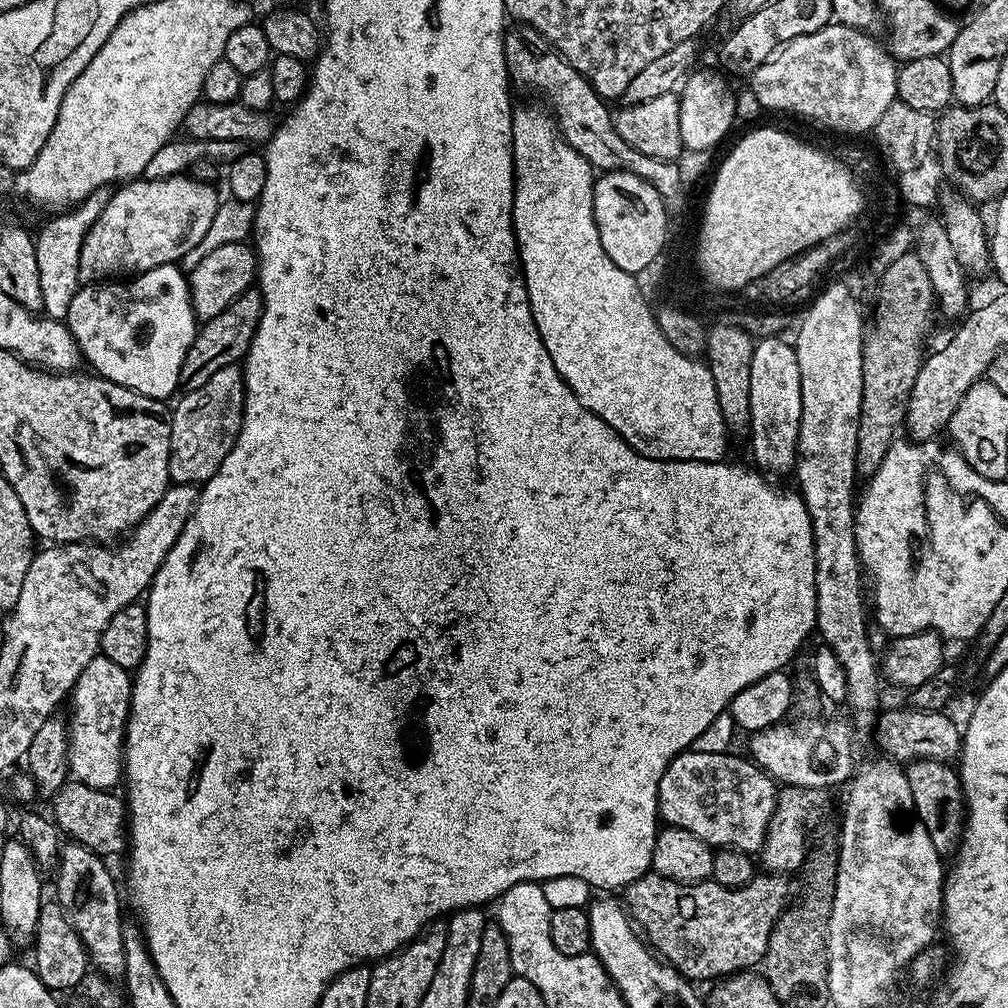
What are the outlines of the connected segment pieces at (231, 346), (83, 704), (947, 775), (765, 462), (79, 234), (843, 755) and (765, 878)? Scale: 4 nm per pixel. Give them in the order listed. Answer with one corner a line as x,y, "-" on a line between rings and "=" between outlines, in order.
253,286
230,302
222,314
203,321
196,329
196,337
186,354
186,362
182,362
179,391
186,393
198,390
198,386
204,385
217,370
222,370
222,366
240,364
258,330
263,313
264,300
260,297
259,287
=
97,654
93,660
78,674
78,682
70,693
72,716
68,721
68,770
79,783
95,788
115,789
124,775
124,731
128,725
130,702
132,701
132,681
129,669
110,662
103,654
=
914,760
907,765
910,795
914,797
916,816
926,826
930,842
941,857
948,858
960,847
966,827
964,791
960,786
959,771
951,763
940,760
=
783,335
765,336
755,341
754,358
750,358
750,437
752,436
752,456
755,467
765,473
788,472
791,473
796,466
796,447
798,446
798,426
802,422
802,374
798,374
798,354
791,343
784,341
=
106,183
92,190
86,199
48,221
35,237
35,258
38,260
39,282
42,287
43,311
52,319
67,319
70,302
81,285
79,279
80,252
85,236
98,220
103,208
117,192
117,185
=
816,718
804,719
808,720
802,721
801,724
788,724
789,722
772,724
768,728
761,728
759,732
751,733
750,739
752,739
752,741
748,744
749,753
747,752
747,755
750,757
752,763
759,766
767,776
772,777
773,780
789,788
815,788
817,790
829,790
828,788
834,787
835,784
841,784
841,786
847,785
858,768
858,759
856,760
856,744
852,741
851,726
844,720
812,720
=
649,870
623,889
622,903
645,941
689,982
697,982
728,976
755,964
757,967
763,961
770,942
770,930
774,930
778,918
790,903
788,882
785,877
775,874
757,874
746,886
727,888
711,878
701,884
683,884

